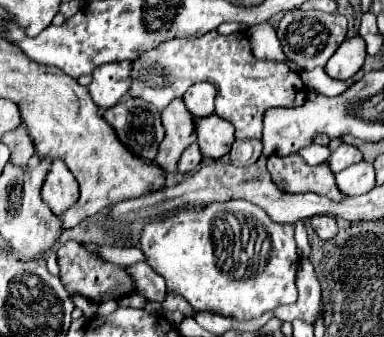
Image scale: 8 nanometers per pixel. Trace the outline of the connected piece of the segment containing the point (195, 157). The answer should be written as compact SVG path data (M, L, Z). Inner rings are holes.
M192 144L192 146L188 146L188 148L184 150L184 154L182 154L180 162L178 162L178 172L188 174L188 172L196 170L200 162L202 162L202 154L200 154L200 150L198 150L198 144Z

